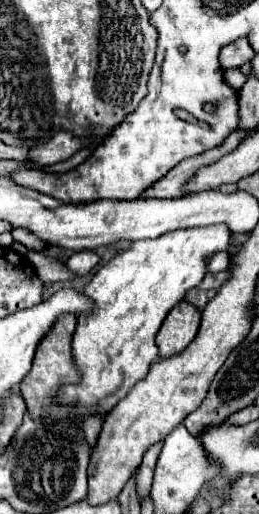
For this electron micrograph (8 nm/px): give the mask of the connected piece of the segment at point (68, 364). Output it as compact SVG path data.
M63 314L61 318L57 318L57 326L53 326L53 330L49 330L49 334L45 336L45 342L41 342L41 350L37 350L37 358L33 358L33 370L29 370L29 374L21 380L19 390L27 402L27 410L29 410L31 418L37 418L37 416L39 418L43 418L43 416L61 418L61 416L71 414L69 408L55 404L55 394L59 390L59 384L79 380L79 372L75 370L73 356L71 356L71 336L75 332L75 324L77 324L75 314Z

